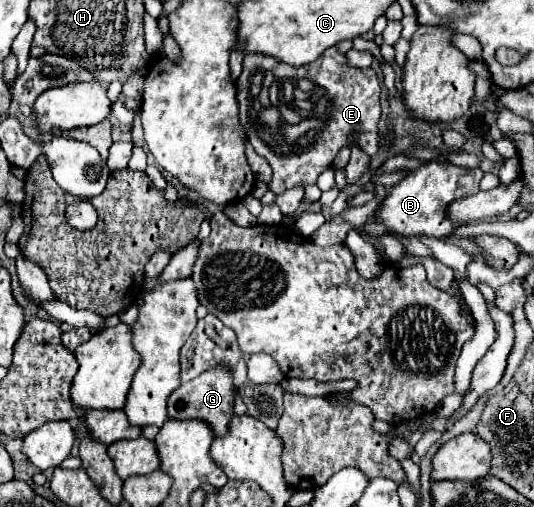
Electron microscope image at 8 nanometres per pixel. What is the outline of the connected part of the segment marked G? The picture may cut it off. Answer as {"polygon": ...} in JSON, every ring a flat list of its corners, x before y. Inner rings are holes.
{"polygon":[[215,367,201,373,201,377,195,377,193,381,179,385,179,389,175,389,167,401,167,413,169,419,205,421,209,423,215,435,225,435,225,431,229,429,229,419,233,415,233,397,235,397,235,387,231,383,231,373,225,371,225,367]]}

